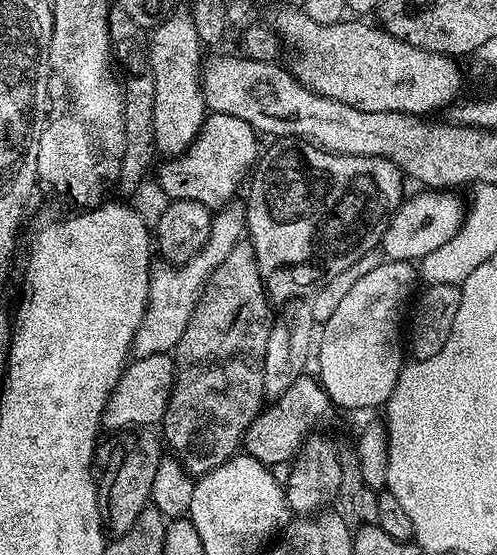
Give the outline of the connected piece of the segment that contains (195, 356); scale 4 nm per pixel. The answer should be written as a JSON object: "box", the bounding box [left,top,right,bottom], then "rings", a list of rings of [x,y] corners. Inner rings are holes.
{"box":[160,242,271,477],"rings":[[[246,242],[235,244],[232,252],[224,258],[224,262],[220,262],[212,270],[208,282],[202,287],[202,292],[198,295],[198,301],[194,304],[192,314],[188,318],[188,324],[184,330],[184,334],[172,353],[174,357],[174,389],[170,392],[170,401],[166,407],[165,414],[162,415],[160,436],[164,441],[165,447],[169,451],[171,448],[175,452],[171,453],[173,453],[178,463],[182,465],[183,469],[191,477],[206,476],[212,470],[216,470],[216,466],[220,466],[224,462],[231,460],[239,449],[243,447],[248,426],[258,417],[258,413],[264,407],[264,350],[268,346],[268,334],[270,333],[271,326],[271,321],[268,317],[271,315],[271,312],[266,306],[266,292],[262,287],[264,287],[264,281],[261,272],[258,271],[258,263],[254,257],[254,249]]]}

